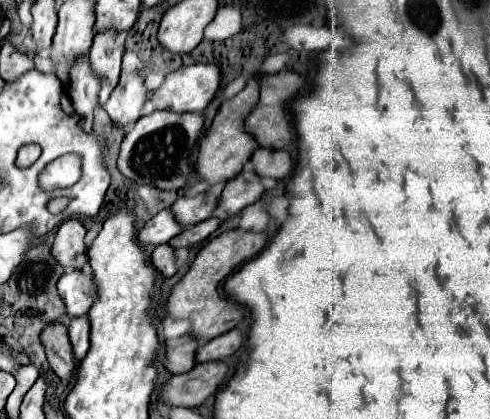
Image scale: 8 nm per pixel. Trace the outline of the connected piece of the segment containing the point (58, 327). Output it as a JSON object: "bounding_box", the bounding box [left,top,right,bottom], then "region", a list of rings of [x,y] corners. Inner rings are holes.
{"bounding_box":[41,324,77,384],"region":[[[51,324],[41,332],[41,340],[47,352],[51,370],[63,380],[63,384],[69,384],[77,362],[71,350],[71,342],[67,338],[67,328],[63,324]]]}

